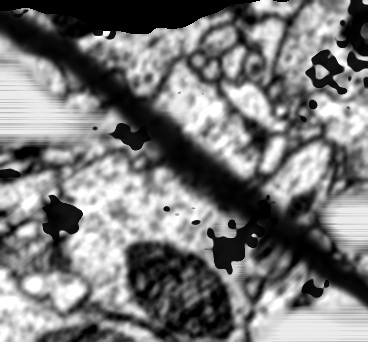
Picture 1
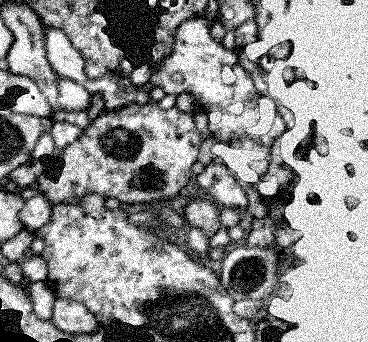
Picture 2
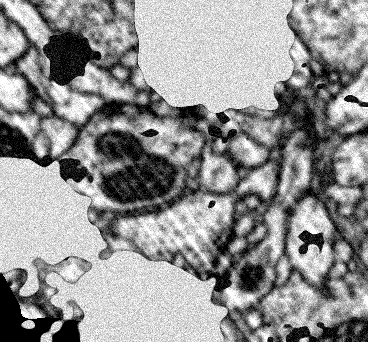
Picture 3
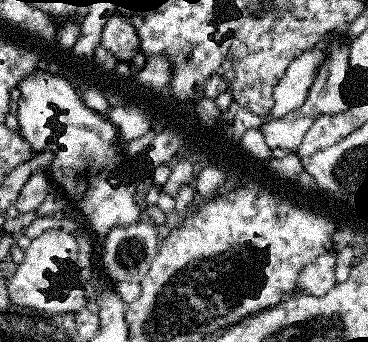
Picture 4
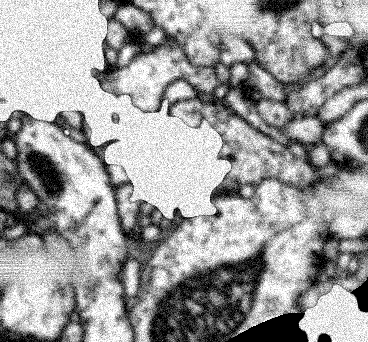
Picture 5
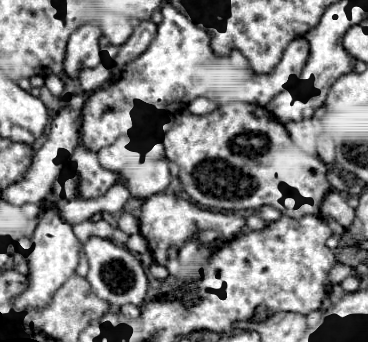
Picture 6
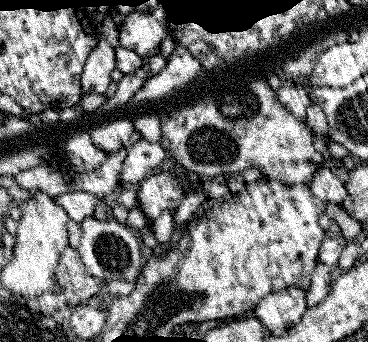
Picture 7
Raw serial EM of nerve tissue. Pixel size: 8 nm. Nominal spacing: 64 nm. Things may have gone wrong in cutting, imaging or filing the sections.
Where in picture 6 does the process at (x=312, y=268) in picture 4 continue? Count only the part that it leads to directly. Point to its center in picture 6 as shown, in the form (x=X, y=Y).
(x=280, y=332)

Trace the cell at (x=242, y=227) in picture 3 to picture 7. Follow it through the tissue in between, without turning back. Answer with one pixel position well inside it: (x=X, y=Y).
(x=129, y=198)

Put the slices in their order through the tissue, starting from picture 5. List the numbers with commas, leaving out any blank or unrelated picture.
5, 1, 4, 2, 7, 6, 3

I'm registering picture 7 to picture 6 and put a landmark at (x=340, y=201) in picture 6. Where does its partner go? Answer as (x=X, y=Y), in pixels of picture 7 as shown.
(x=333, y=177)

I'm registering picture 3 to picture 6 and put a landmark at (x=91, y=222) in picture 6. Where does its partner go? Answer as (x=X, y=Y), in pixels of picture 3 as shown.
(x=276, y=222)

